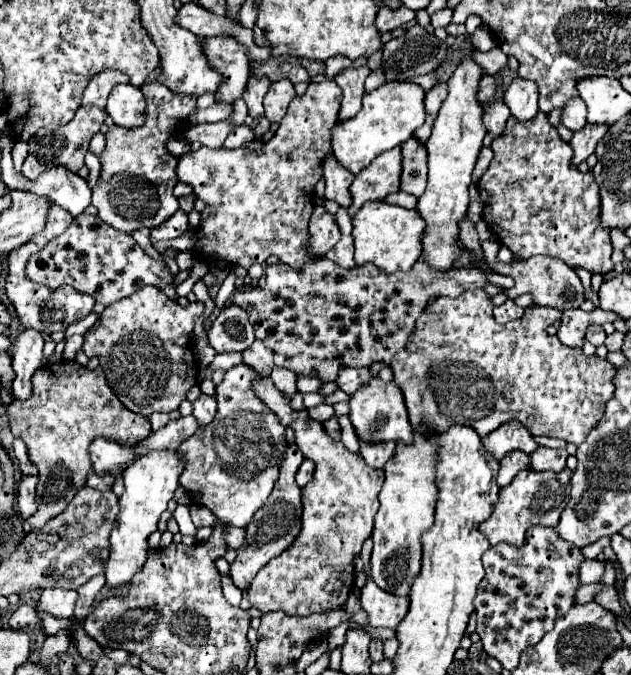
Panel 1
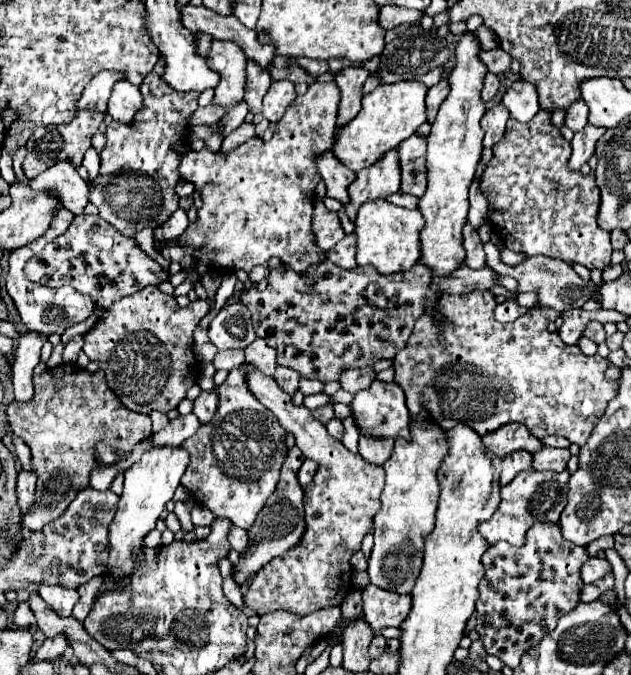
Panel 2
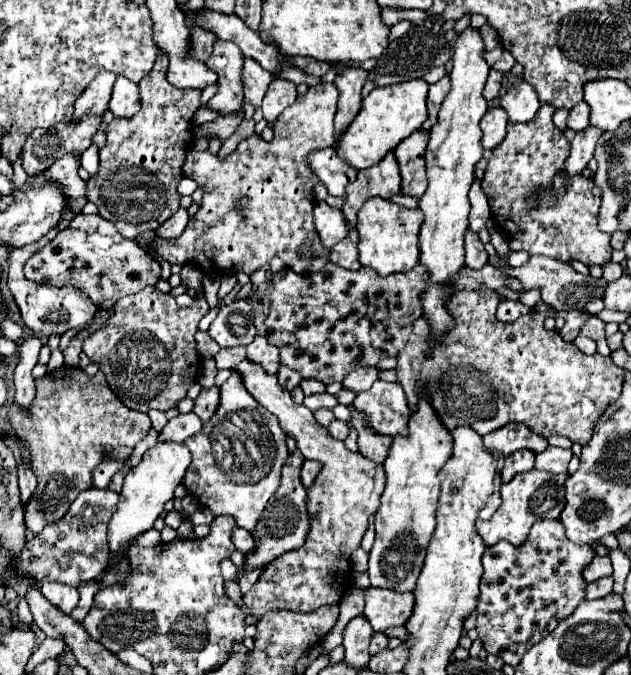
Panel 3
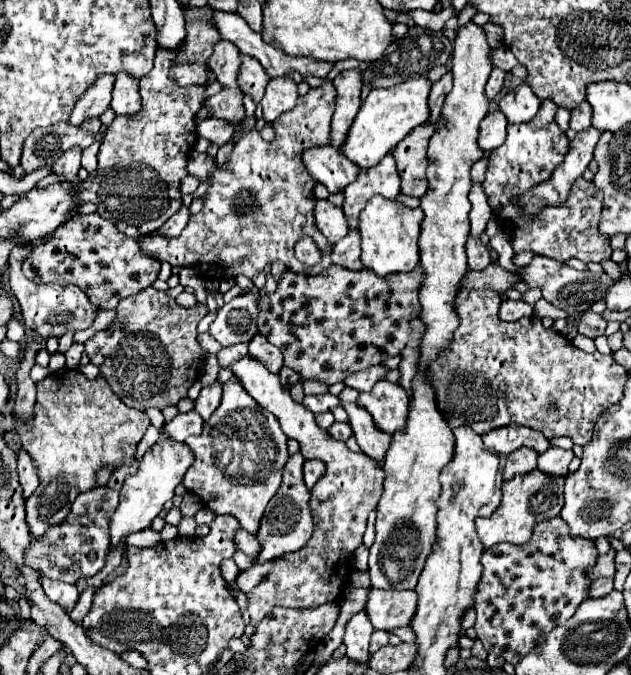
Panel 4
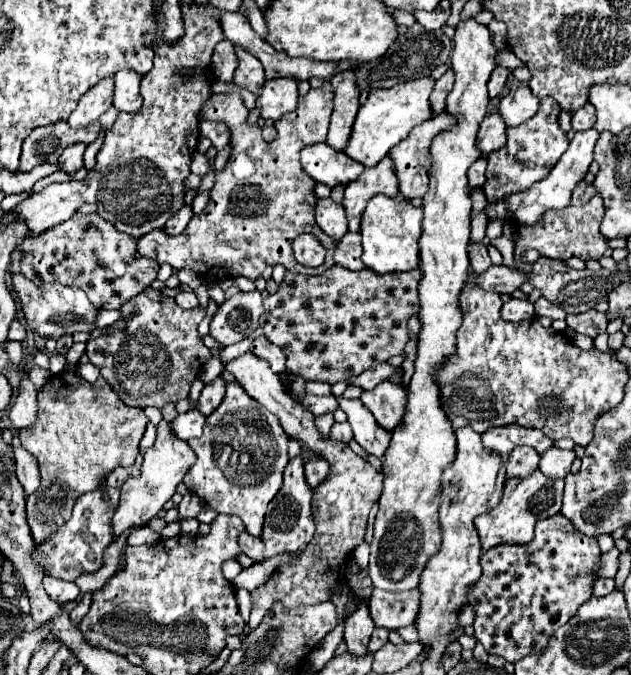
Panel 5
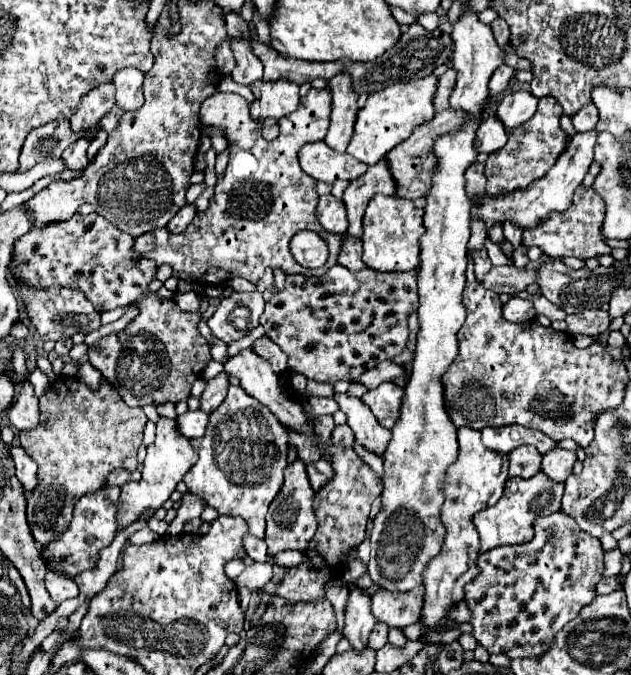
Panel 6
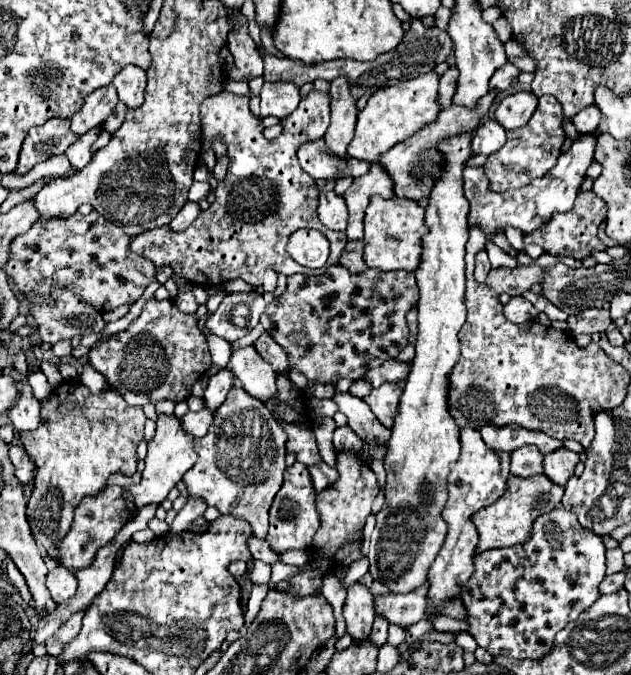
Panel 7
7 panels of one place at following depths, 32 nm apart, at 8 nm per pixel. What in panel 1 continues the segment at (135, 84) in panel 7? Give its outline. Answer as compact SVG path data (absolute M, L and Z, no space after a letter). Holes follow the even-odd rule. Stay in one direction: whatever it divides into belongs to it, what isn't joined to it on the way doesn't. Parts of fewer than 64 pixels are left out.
M132 84L114 86L114 90L108 98L106 112L116 124L126 126L126 128L142 126L144 110L146 110L146 104L144 104L144 96L142 96L140 88L132 86Z

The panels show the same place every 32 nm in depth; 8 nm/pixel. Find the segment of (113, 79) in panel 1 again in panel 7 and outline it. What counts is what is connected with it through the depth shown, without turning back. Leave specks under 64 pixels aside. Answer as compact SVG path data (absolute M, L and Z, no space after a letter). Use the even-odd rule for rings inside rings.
M112 84L94 90L92 94L86 96L82 110L70 118L70 130L76 136L86 134L90 128L102 124L112 114L116 104L118 104L118 92L114 90Z

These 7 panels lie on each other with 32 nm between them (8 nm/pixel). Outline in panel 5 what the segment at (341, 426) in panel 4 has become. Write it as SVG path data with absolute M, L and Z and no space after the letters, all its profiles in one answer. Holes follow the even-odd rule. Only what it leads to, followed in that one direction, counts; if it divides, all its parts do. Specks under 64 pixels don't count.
M344 422L344 424L334 424L332 430L330 430L330 438L336 440L336 442L344 442L348 444L352 440L352 430L350 430L350 424Z

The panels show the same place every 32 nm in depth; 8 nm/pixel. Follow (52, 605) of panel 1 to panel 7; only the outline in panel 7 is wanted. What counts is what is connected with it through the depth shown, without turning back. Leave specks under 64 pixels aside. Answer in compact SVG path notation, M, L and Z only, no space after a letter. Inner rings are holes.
M56 564L56 566L50 566L50 572L46 576L46 588L50 590L52 600L56 604L62 604L76 594L78 580L74 574L70 574L70 570Z

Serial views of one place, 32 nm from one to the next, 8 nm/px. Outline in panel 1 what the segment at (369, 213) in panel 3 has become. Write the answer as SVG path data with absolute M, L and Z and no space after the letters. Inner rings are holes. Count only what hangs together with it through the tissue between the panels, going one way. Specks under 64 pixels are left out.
M384 200L378 202L366 202L352 220L354 230L354 246L356 246L356 264L374 264L386 274L398 272L398 270L410 270L416 260L422 254L422 230L424 220L418 214L418 210L406 210L400 206L392 206Z

